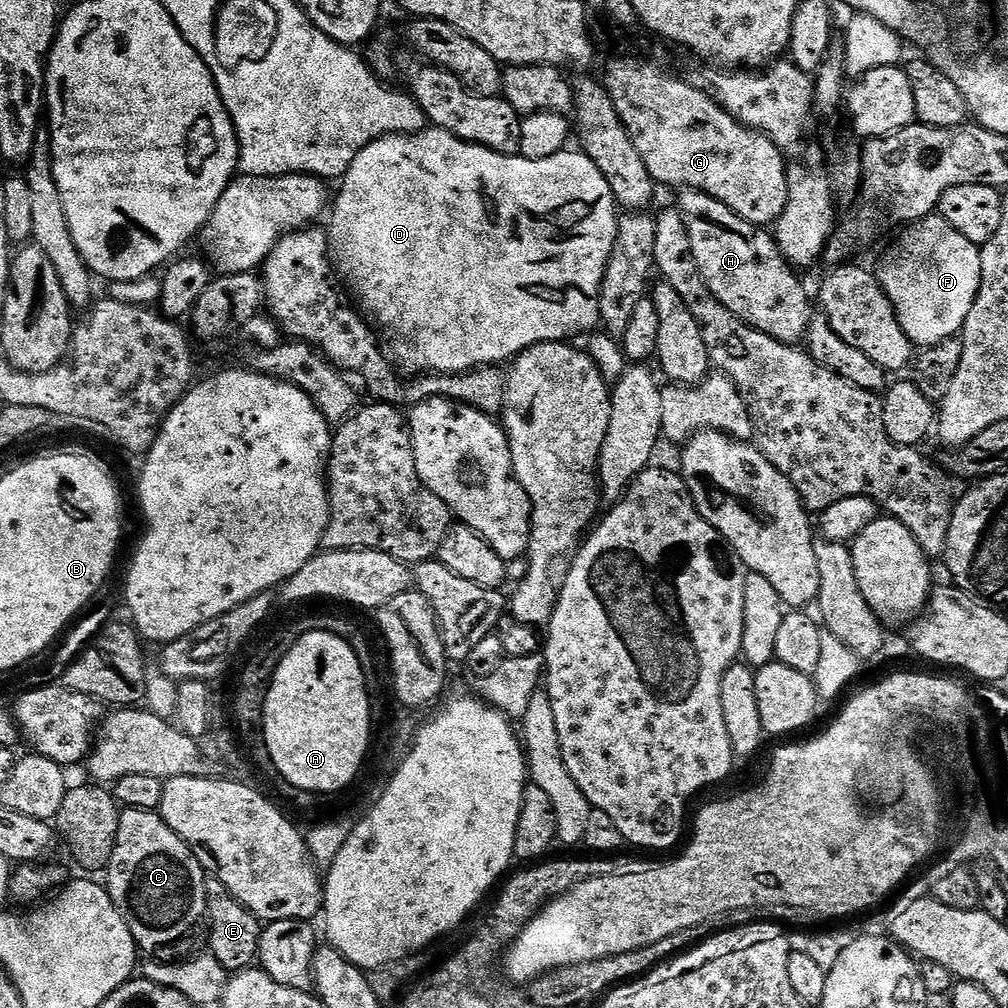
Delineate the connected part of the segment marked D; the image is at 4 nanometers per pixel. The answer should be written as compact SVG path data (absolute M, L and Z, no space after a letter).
M429 126L429 127L427 127L427 128L425 128L425 129L424 129L424 131L422 131L422 132L412 132L412 133L411 133L411 134L393 134L393 135L390 135L390 136L377 136L377 137L376 137L376 139L375 139L375 140L372 140L372 141L371 141L371 142L369 142L369 144L368 144L368 145L366 145L366 146L365 146L365 147L364 147L364 148L363 148L363 149L362 149L362 150L361 150L361 152L360 152L360 153L358 153L358 155L357 155L357 156L356 156L356 157L355 157L355 158L354 158L354 162L350 162L350 166L349 166L349 167L348 167L348 169L347 169L347 170L346 170L346 174L345 174L345 175L344 175L344 176L343 176L343 178L342 178L342 179L341 179L341 180L340 180L340 181L339 181L339 184L340 184L340 193L338 193L338 194L337 194L337 196L336 196L336 193L335 193L335 196L334 196L334 207L333 207L333 208L332 208L332 209L331 209L331 212L330 212L330 217L331 217L331 216L332 216L332 225L330 225L330 226L329 226L329 225L327 225L327 228L326 228L326 231L327 231L327 234L328 234L328 243L329 243L329 245L330 245L330 251L331 251L331 253L332 253L332 259L333 259L333 261L334 261L334 267L335 267L335 269L336 269L336 271L337 271L337 273L338 273L338 276L339 276L339 279L340 279L340 280L341 280L341 281L342 281L342 283L343 283L343 285L344 285L344 287L345 287L345 289L347 289L347 291L348 291L348 292L349 292L349 293L350 293L350 295L351 295L351 297L352 297L352 299L353 299L353 301L355 301L355 303L356 303L356 304L357 304L357 305L358 305L358 308L359 308L359 311L360 311L360 312L361 312L361 313L363 313L363 315L364 315L364 316L365 316L365 317L367 317L367 319L368 319L368 320L369 320L369 321L372 321L372 322L374 322L374 324L375 324L375 327L376 327L376 328L377 328L377 329L379 329L379 331L380 331L380 332L381 332L381 333L382 333L382 336L383 336L383 332L382 332L382 331L384 331L384 336L385 336L385 337L384 337L384 336L383 336L383 339L384 339L384 340L385 340L385 341L387 341L387 340L386 340L386 339L388 339L388 340L389 340L389 342L390 342L390 343L392 343L392 352L393 352L393 353L392 353L392 352L391 352L391 355L392 355L392 356L393 356L393 357L395 357L395 359L396 359L396 360L397 360L397 361L399 361L399 360L398 360L398 359L400 359L400 360L401 360L401 362L402 362L402 363L404 363L404 364L405 364L405 366L406 366L406 367L408 367L408 368L409 368L409 370L410 370L410 371L412 371L412 372L409 372L409 373L412 373L412 374L455 374L455 373L457 373L457 372L470 372L470 371L472 371L472 369L473 369L473 368L483 368L483 367L485 367L485 366L500 366L500 365L503 365L503 363L502 363L502 362L503 362L503 360L505 360L505 362L508 362L508 361L511 361L511 360L512 360L512 359L513 359L513 358L515 358L515 357L517 357L517 356L519 356L519 355L520 355L520 353L521 353L521 352L523 352L523 351L524 351L524 349L525 349L525 348L533 348L533 347L534 347L534 346L535 346L535 345L536 345L536 344L547 344L547 343L549 343L549 342L568 342L568 341L571 341L571 340L572 340L572 339L573 339L573 338L572 338L572 337L571 337L571 336L576 336L576 335L578 335L578 334L579 334L579 332L584 332L584 333L583 333L583 334L588 334L588 333L591 333L591 332L592 332L592 331L593 331L593 329L595 329L595 328L596 328L596 327L597 327L597 325L599 325L599 324L600 324L600 287L601 287L601 286L602 286L602 282L603 282L603 281L604 281L604 271L605 271L605 270L606 270L606 266L607 266L607 265L608 265L608 259L609 259L609 258L610 258L610 250L611 250L611 249L612 249L612 247L613 247L613 246L614 246L614 238L615 238L615 237L616 237L616 234L617 234L617 231L618 231L618 205L617 205L617 202L616 202L616 199L615 199L615 198L614 198L614 194L613 194L613 193L612 193L612 191L611 191L611 190L610 190L610 186L609 186L609 185L608 185L608 183L607 183L607 182L606 182L606 178L605 178L605 177L604 177L604 175L603 175L603 174L602 174L602 170L598 170L598 166L594 166L594 162L593 162L593 161L592 161L592 159L591 159L591 158L589 158L589 156L588 156L588 155L587 155L587 154L585 154L585 153L584 153L584 152L582 152L582 151L579 151L579 150L573 150L573 152L571 152L571 150L565 150L565 151L563 151L563 152L559 152L559 153L558 153L558 154L554 154L554 155L553 155L553 156L551 156L551 157L550 157L550 158L538 158L538 159L537 159L537 160L531 160L531 159L530 159L530 158L526 158L526 157L525 157L525 156L522 156L522 155L519 155L519 154L505 154L505 153L503 153L503 152L491 152L491 150L490 150L490 149L488 149L488 148L483 148L483 146L481 146L481 144L471 144L471 143L470 143L470 142L466 142L466 141L465 141L465 140L460 140L460 139L458 139L458 138L457 138L457 137L456 137L456 136L455 136L455 135L454 135L454 134L450 134L450 133L449 133L449 132L447 132L447 131L446 131L446 130L442 130L442 129L441 129L441 128L437 128L437 127L435 127L435 126Z

